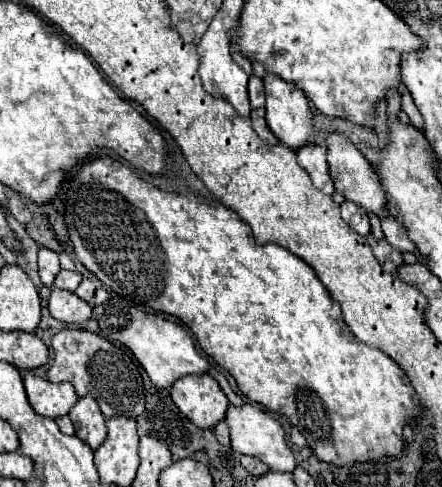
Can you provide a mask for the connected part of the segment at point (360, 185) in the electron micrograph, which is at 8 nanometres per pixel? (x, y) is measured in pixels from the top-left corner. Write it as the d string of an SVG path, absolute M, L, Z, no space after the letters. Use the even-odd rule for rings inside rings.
M328 134L326 138L326 148L328 148L328 164L330 164L330 176L332 182L336 186L336 190L350 202L354 202L356 206L360 206L366 214L376 214L380 220L386 216L386 196L380 188L378 176L372 170L370 162L362 156L362 152L348 142L346 138L342 138L340 134Z

